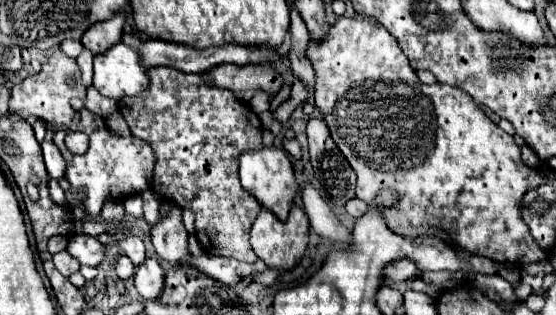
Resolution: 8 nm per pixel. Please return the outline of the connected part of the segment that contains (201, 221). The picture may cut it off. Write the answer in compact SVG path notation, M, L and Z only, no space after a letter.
M151 67L149 69L149 87L135 95L123 97L119 101L119 111L125 117L131 135L143 139L153 147L155 169L149 189L159 195L161 201L177 205L181 209L191 209L195 213L195 235L201 243L201 249L209 255L233 257L247 263L255 263L257 255L249 245L249 229L259 213L259 201L241 187L237 177L237 157L241 149L259 149L261 147L261 121L253 109L237 99L227 89L209 87L201 75L179 73L173 67Z

